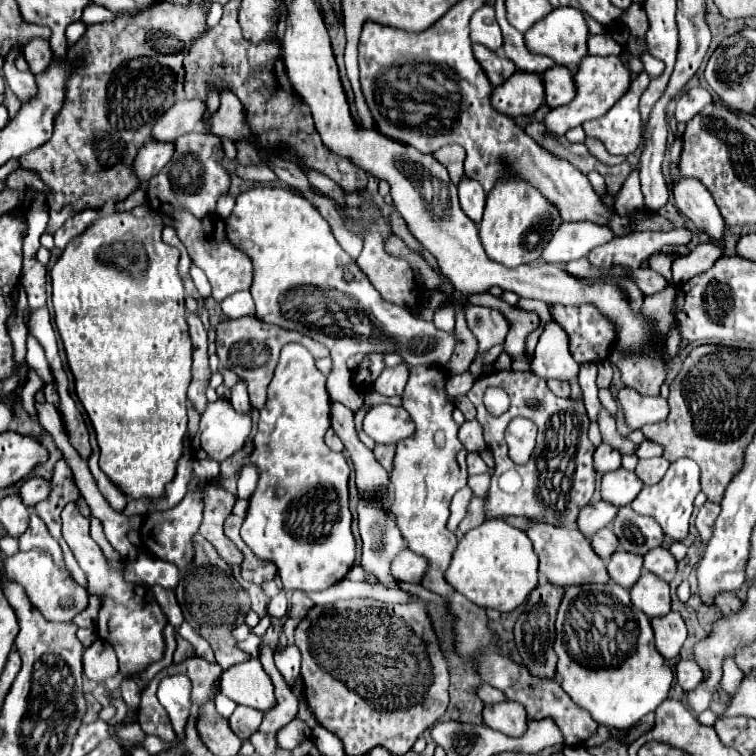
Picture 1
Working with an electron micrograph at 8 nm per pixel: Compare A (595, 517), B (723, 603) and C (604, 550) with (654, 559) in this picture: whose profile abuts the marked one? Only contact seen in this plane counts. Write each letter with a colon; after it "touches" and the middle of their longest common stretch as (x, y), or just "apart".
A: apart
B: apart
C: apart

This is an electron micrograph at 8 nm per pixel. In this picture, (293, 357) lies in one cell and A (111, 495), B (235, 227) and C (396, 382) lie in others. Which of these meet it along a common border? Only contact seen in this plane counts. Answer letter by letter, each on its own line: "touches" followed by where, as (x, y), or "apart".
A: apart
B: touches (326, 389)
C: apart

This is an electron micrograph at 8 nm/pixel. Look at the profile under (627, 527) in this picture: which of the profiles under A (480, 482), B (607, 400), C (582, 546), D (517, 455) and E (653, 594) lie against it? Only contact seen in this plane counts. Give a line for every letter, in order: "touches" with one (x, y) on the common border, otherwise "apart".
A: apart
B: apart
C: apart
D: apart
E: apart

